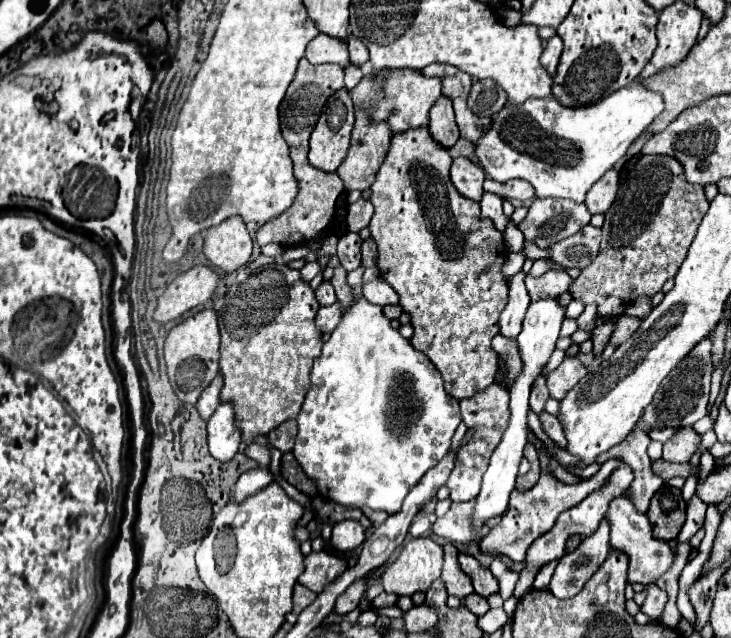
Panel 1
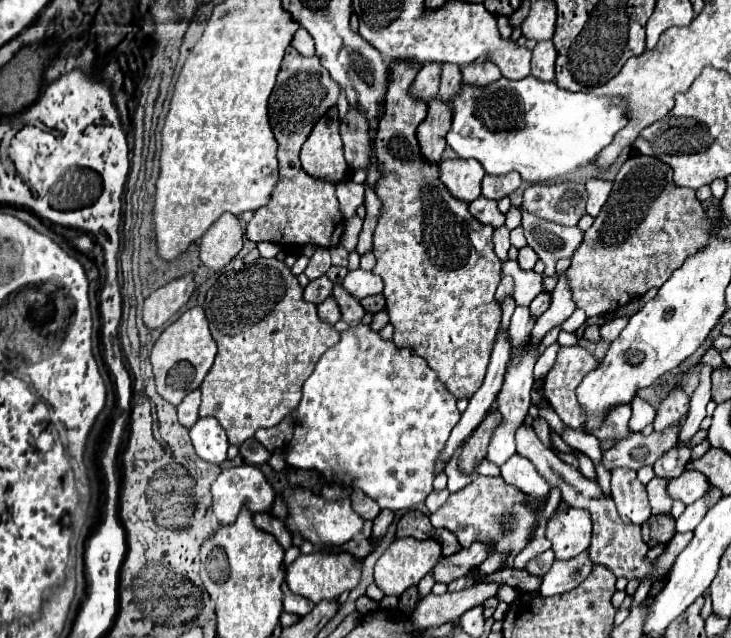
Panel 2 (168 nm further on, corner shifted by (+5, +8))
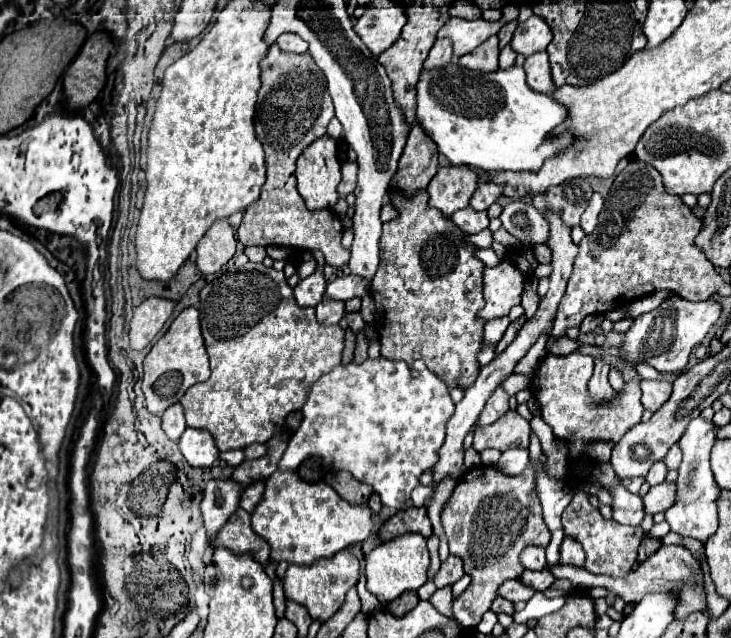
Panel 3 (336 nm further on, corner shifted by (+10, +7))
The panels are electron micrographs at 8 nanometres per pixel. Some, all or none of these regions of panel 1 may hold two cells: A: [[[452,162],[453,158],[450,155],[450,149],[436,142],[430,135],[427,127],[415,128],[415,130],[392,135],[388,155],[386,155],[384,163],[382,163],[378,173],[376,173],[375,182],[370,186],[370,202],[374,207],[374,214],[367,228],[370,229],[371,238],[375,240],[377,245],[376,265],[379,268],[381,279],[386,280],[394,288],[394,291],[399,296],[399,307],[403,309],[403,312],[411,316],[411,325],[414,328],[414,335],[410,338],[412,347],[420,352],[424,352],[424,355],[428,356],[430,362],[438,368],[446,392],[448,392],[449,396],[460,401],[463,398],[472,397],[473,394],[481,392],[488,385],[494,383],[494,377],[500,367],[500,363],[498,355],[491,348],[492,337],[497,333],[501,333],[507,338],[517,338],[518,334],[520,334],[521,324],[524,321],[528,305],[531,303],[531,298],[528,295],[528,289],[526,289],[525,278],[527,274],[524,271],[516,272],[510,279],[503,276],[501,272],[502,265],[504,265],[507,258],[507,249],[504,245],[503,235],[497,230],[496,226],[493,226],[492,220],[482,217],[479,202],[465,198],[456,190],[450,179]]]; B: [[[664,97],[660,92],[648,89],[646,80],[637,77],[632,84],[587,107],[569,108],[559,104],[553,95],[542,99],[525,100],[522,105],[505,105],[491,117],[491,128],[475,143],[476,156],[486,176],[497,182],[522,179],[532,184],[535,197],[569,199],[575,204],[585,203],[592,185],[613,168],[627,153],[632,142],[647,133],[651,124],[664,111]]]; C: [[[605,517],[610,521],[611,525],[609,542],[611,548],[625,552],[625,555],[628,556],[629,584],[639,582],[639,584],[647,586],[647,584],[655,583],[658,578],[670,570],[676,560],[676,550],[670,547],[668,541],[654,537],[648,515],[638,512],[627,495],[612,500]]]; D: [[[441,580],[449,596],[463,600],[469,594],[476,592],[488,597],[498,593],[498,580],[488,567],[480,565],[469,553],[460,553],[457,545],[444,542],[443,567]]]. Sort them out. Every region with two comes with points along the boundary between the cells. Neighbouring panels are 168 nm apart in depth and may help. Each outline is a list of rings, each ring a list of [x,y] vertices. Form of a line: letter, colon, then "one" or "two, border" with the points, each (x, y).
A: two, border (507, 279), (508, 291), (499, 315), (499, 332)
B: one
C: one
D: two, border (459, 552), (457, 554), (457, 565), (471, 579), (472, 587), (475, 591)

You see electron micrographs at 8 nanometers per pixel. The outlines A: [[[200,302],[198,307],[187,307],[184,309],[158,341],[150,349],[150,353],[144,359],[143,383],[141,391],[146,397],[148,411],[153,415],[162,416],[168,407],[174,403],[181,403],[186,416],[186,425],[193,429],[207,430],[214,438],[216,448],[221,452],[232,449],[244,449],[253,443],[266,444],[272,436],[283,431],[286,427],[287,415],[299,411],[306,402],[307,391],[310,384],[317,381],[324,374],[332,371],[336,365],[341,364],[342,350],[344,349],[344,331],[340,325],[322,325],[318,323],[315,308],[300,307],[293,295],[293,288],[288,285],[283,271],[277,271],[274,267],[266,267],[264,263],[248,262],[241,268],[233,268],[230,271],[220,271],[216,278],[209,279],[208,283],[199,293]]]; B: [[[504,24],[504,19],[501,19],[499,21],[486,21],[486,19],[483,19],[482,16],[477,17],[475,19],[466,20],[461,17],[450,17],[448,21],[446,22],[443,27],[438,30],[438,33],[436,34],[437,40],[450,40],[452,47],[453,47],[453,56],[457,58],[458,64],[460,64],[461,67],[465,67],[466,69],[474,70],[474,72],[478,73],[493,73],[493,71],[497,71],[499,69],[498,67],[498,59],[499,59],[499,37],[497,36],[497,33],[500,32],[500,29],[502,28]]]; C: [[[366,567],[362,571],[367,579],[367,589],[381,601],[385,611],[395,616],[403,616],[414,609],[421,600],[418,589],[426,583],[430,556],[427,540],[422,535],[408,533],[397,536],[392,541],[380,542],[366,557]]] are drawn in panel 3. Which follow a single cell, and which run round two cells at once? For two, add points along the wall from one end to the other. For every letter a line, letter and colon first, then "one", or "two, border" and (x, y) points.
A: two, border (198, 307), (200, 332), (208, 356), (210, 373), (208, 378), (190, 386), (179, 402)
B: two, border (496, 35), (489, 36), (458, 59)
C: two, border (417, 591), (405, 590), (384, 604)

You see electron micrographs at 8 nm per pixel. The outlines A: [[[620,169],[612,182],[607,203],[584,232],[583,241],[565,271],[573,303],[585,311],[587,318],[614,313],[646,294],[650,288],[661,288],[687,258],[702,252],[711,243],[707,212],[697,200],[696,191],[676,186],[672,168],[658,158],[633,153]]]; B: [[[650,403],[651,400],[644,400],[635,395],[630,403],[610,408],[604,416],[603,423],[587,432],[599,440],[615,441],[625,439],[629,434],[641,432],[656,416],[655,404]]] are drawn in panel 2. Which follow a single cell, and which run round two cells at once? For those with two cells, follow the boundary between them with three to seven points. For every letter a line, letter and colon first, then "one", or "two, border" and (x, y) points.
A: one
B: two, border (629, 403), (631, 415), (628, 419), (627, 427), (632, 432)

